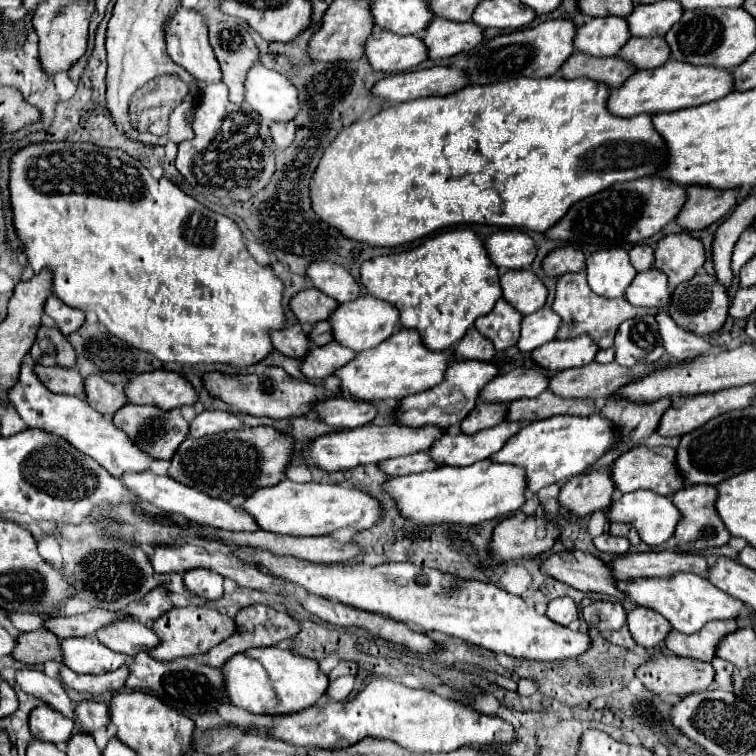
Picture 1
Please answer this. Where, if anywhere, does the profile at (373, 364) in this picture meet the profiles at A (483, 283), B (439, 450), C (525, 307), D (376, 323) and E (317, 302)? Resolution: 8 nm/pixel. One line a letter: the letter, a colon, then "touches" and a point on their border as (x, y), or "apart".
A: touches (422, 342)
B: apart
C: apart
D: touches (380, 342)
E: apart

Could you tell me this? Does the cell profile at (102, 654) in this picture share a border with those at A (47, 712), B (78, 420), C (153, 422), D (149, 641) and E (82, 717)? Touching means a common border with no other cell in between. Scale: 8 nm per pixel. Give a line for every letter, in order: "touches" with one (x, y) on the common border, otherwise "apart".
A: apart
B: apart
C: apart
D: touches (111, 648)
E: apart

